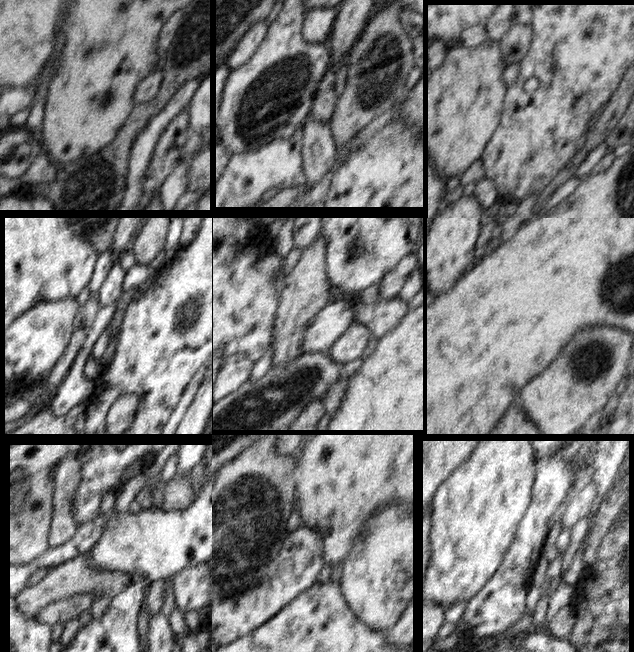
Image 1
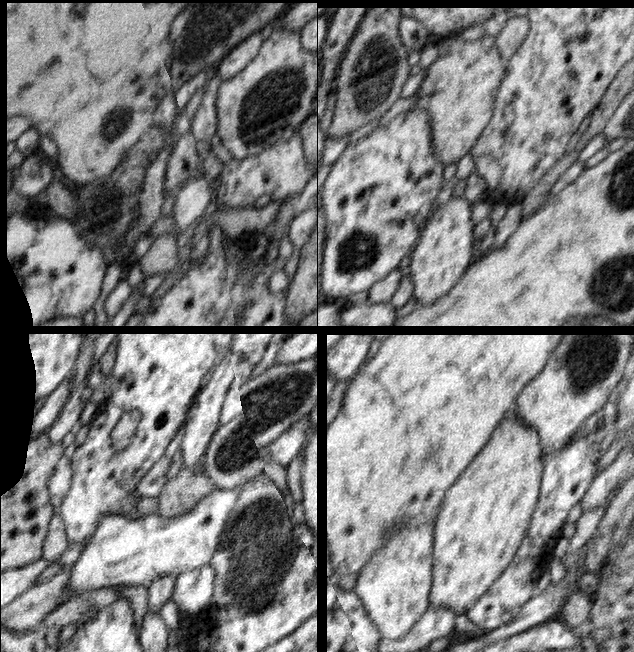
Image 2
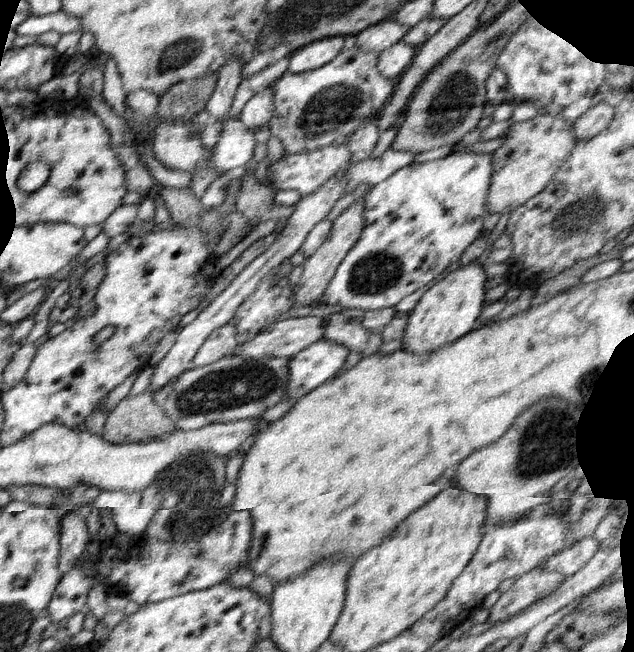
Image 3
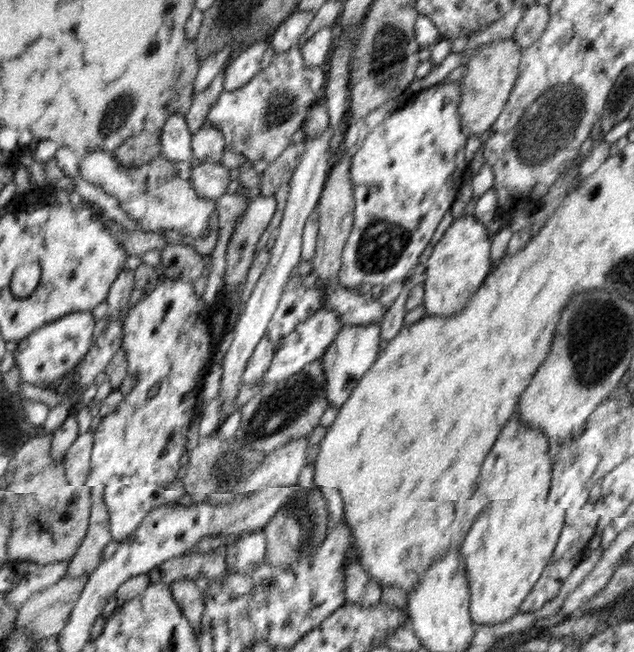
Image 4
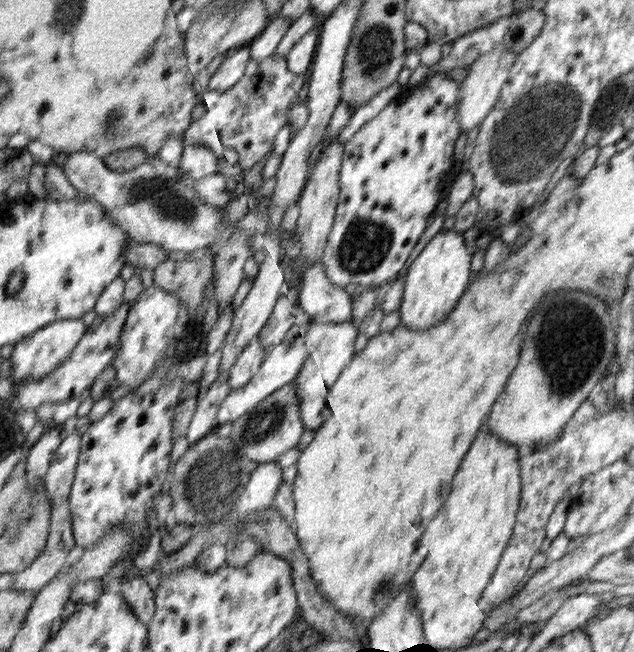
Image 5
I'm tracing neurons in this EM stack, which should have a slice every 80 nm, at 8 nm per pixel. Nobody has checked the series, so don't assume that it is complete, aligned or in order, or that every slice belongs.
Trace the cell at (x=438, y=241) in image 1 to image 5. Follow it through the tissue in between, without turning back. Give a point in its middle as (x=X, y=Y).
(x=439, y=276)

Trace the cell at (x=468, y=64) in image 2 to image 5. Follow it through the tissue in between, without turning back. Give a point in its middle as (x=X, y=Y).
(x=479, y=93)

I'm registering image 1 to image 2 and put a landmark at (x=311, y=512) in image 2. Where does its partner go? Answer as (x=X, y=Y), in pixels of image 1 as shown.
(x=304, y=513)

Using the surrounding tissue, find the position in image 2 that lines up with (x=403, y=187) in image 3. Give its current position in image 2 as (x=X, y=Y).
(x=358, y=161)

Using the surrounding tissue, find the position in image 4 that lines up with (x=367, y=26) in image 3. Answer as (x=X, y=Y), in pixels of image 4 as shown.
(x=282, y=18)

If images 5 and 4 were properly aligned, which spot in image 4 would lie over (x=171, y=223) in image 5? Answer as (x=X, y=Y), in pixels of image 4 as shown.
(x=181, y=213)

